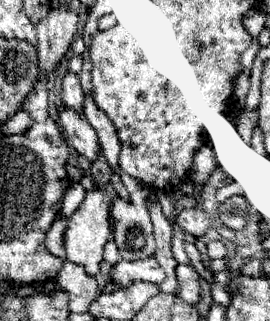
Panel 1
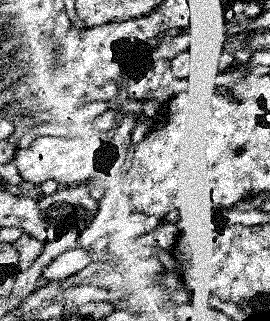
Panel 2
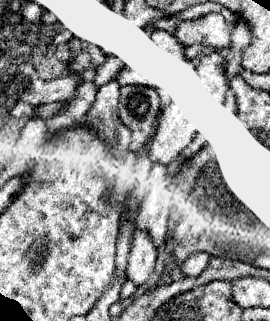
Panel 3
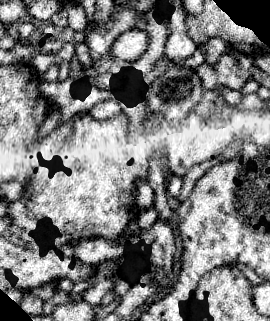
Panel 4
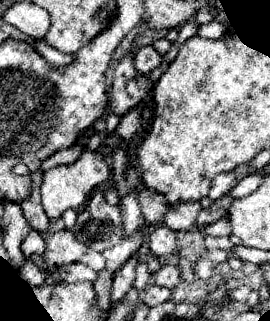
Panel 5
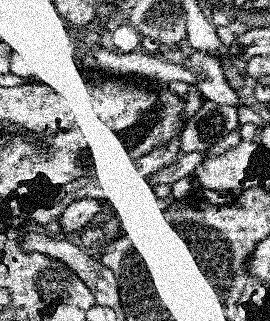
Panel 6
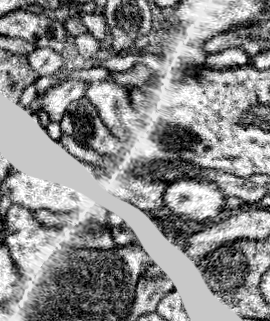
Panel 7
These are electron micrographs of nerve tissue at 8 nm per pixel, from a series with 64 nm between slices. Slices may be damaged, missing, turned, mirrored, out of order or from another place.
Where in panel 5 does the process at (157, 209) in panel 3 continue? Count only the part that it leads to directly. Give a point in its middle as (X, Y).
(130, 89)

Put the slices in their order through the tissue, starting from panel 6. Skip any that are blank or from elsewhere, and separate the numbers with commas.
6, 7, 3, 1, 5, 2, 4

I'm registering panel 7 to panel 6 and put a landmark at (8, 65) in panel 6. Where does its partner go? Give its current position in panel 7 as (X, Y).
(252, 41)

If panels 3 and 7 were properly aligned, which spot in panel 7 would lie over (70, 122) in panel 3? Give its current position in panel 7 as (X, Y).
(132, 79)

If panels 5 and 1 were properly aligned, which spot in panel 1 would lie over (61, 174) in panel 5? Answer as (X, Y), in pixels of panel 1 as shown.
(77, 221)

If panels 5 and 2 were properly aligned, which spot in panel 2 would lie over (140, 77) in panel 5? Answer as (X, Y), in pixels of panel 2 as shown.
(164, 80)

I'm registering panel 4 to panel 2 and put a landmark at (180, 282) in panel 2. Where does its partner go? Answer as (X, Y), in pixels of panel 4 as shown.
(23, 71)

